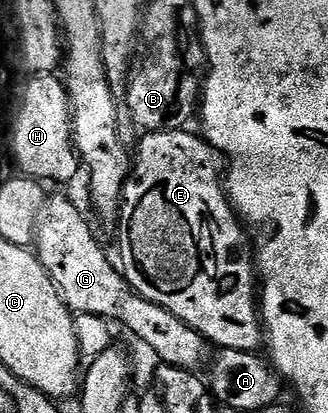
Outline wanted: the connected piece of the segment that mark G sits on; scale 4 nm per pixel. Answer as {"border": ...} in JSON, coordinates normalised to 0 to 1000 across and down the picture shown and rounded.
{"border":[[[152,479],[131,521],[131,538],[107,569],[107,615],[159,671],[213,755],[302,763],[323,777],[360,772],[424,828],[445,831],[506,889],[598,901],[613,893],[601,889],[628,886],[643,860],[640,833],[604,801],[546,777],[546,768],[448,729],[396,695],[348,630],[341,637],[320,620],[317,603],[284,581],[268,535],[247,523],[244,506],[216,484]]]}

